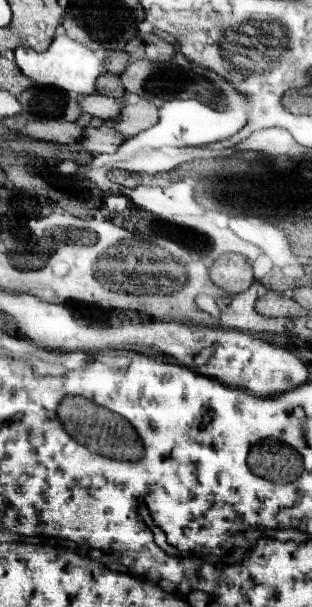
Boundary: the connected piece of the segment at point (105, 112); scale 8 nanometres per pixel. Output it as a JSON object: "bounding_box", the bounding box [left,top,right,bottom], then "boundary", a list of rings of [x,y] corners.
{"bounding_box":[80,93,124,121],"boundary":[[[92,93],[92,95],[86,95],[86,97],[80,97],[80,107],[82,111],[90,113],[92,117],[100,117],[104,121],[112,121],[120,115],[124,103],[120,99],[114,99],[114,97],[106,97],[106,95],[100,95],[100,93]]]}

